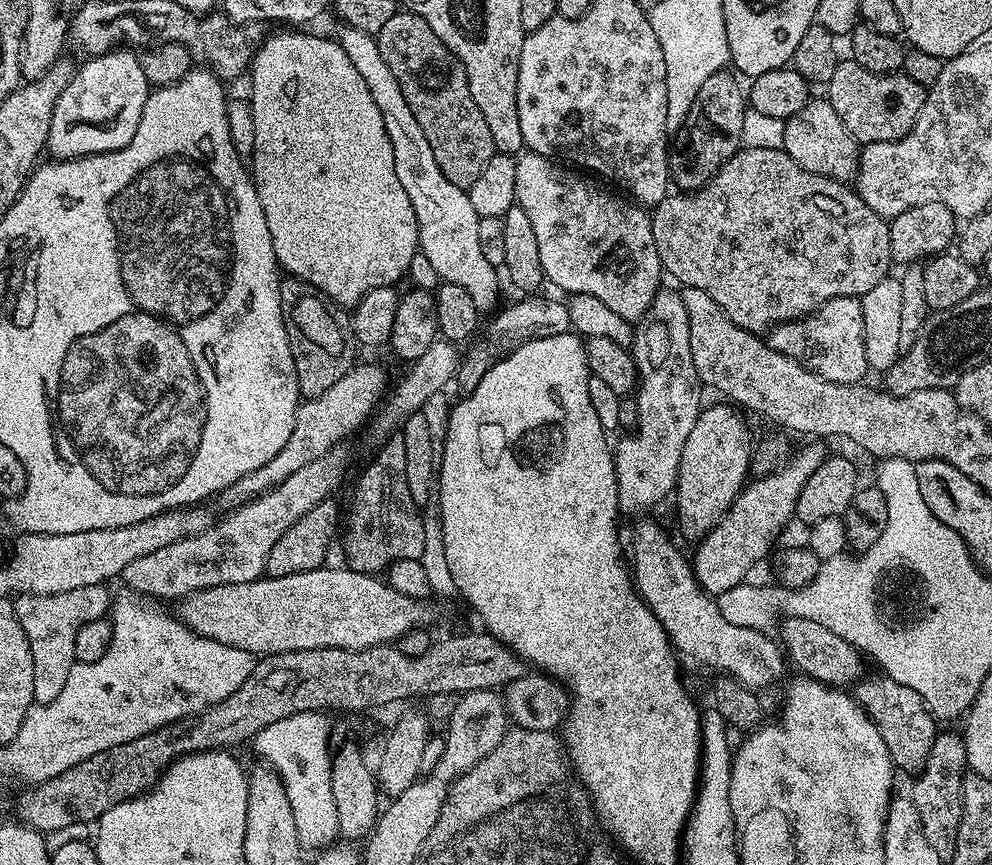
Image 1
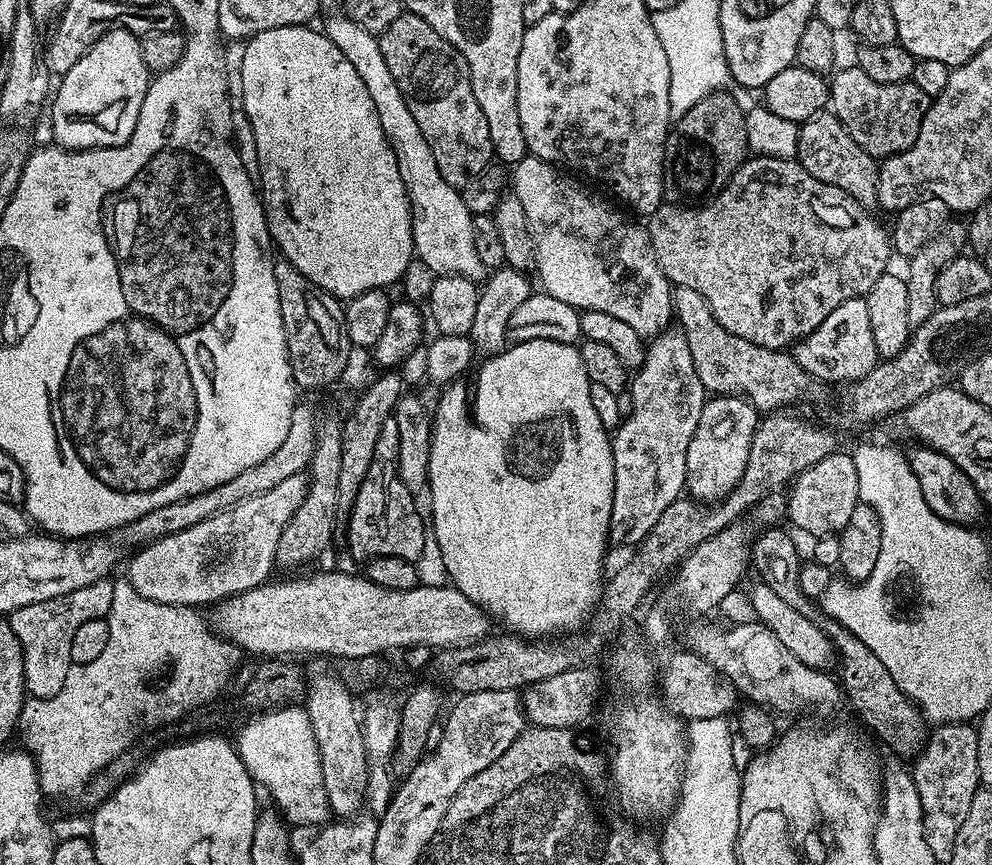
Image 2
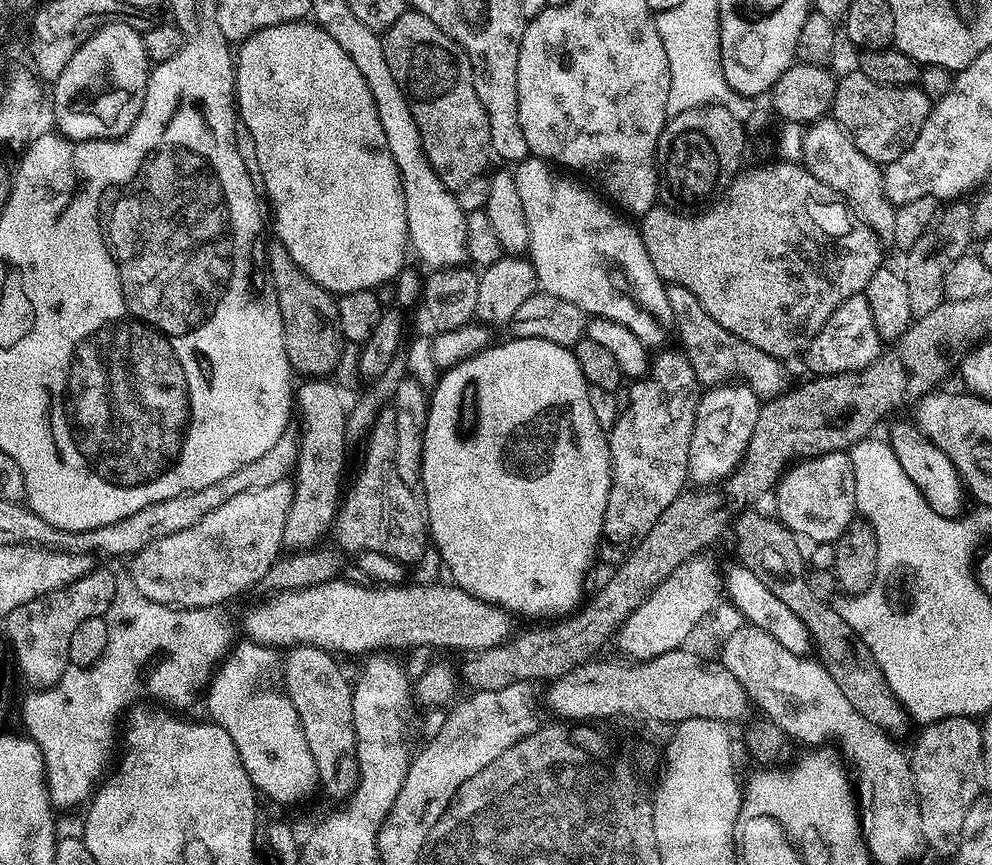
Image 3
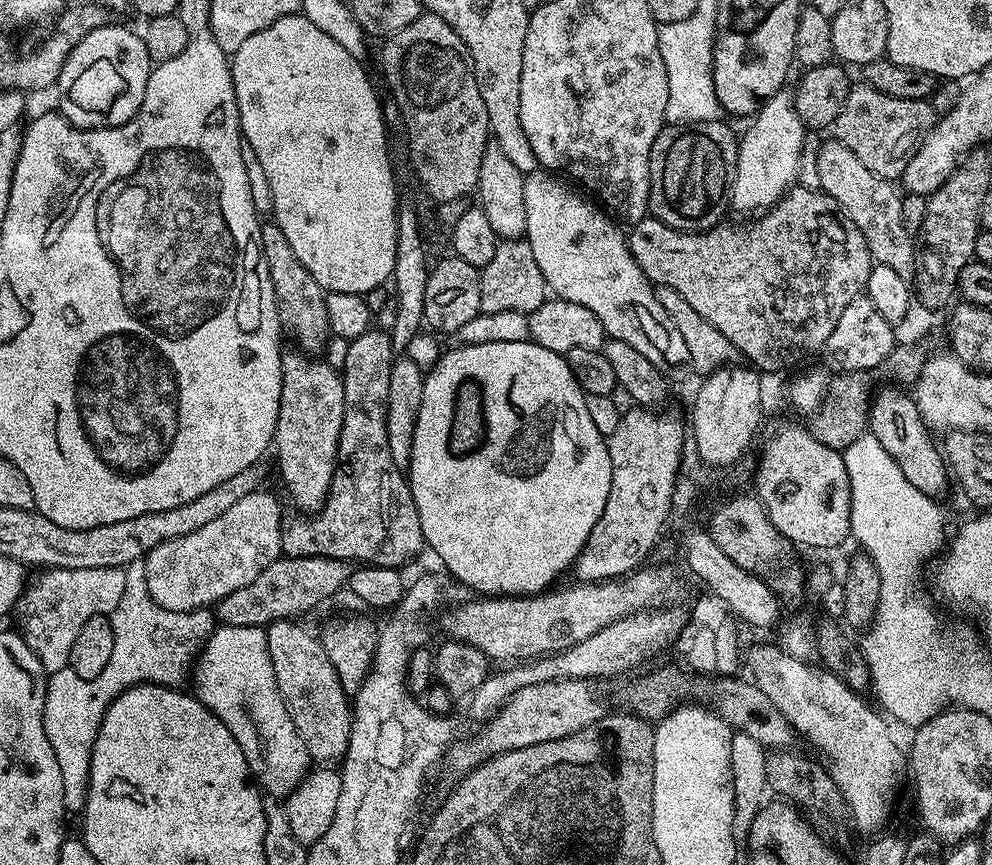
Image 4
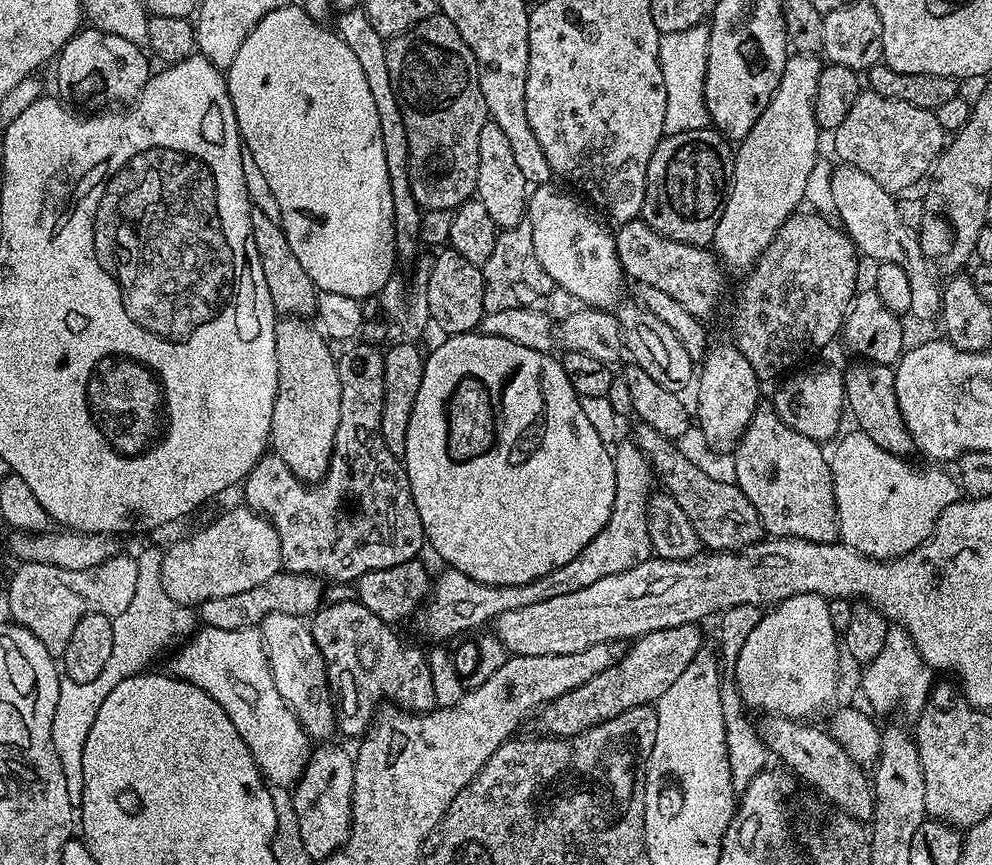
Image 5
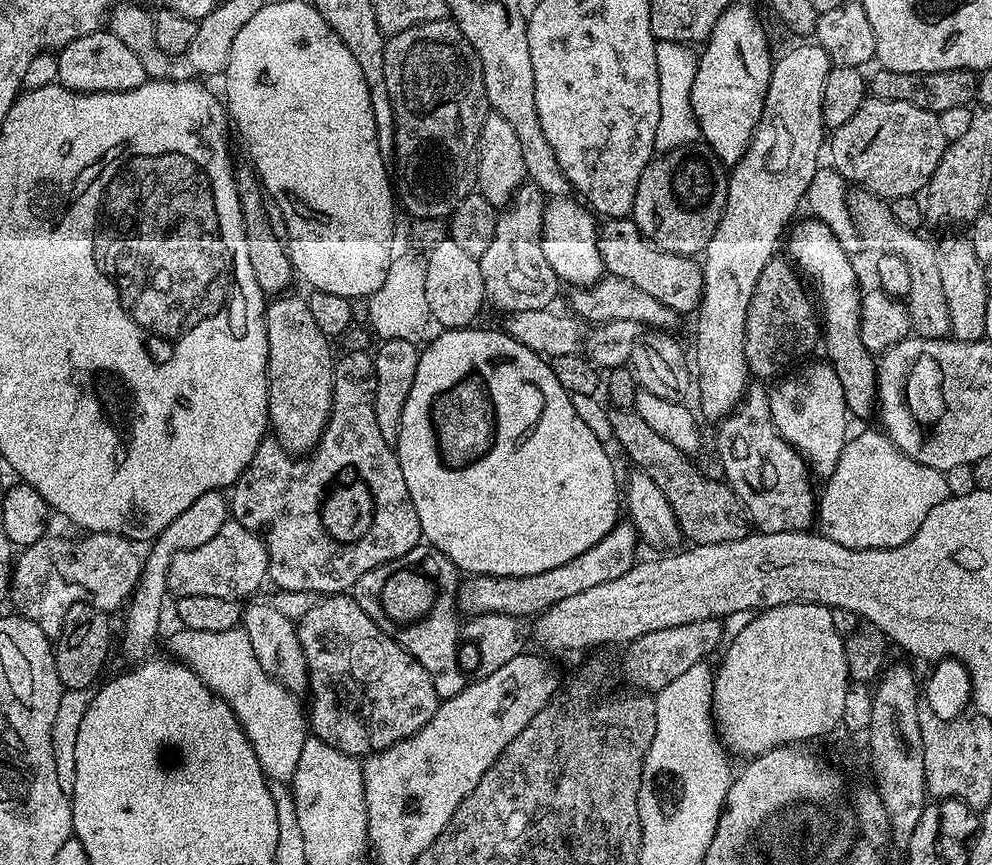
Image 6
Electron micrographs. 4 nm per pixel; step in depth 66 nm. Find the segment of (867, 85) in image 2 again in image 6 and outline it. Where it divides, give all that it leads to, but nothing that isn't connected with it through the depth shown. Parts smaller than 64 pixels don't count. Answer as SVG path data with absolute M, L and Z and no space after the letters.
M865 98L862 106L858 106L854 118L850 118L850 122L842 122L842 126L835 128L830 136L830 148L831 144L831 167L836 168L838 174L844 177L849 185L865 192L872 192L889 202L903 196L923 193L938 170L938 162L946 147L937 113L922 110L910 102L890 102L875 98Z

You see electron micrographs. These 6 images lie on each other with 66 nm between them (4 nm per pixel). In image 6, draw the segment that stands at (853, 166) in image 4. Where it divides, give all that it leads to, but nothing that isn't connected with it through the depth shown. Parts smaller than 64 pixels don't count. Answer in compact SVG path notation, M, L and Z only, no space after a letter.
M856 190L848 197L848 208L852 211L852 221L856 227L856 233L860 236L861 245L865 249L869 248L872 254L885 256L886 254L898 254L902 262L906 262L906 267L910 269L910 294L906 297L906 307L908 310L908 322L911 331L922 337L923 340L943 340L950 333L950 309L946 306L942 287L942 277L938 271L938 252L935 247L928 248L928 244L919 235L919 231L902 226L892 213L889 201L880 199L872 192Z

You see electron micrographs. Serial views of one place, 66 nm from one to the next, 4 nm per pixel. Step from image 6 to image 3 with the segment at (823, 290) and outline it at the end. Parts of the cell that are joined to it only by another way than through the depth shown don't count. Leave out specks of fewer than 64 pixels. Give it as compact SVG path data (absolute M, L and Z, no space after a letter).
M896 420L892 424L892 429L886 435L887 443L891 444L894 450L894 458L898 458L898 466L906 473L906 478L914 482L914 486L926 498L930 510L949 518L956 518L965 511L964 496L966 500L966 489L960 479L960 471L930 442L927 436L920 430L919 423L908 420Z

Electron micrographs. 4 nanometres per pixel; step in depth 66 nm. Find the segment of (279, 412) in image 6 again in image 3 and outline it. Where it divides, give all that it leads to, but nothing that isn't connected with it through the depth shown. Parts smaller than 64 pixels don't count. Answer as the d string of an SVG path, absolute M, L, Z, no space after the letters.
M308 378L305 384L295 389L294 412L300 416L300 432L298 431L298 447L294 467L294 483L292 485L292 505L286 518L284 531L284 548L288 550L308 550L321 543L324 531L333 527L336 519L338 501L342 496L340 479L344 476L344 443L350 436L349 405L344 405L344 392L332 381L332 378Z

